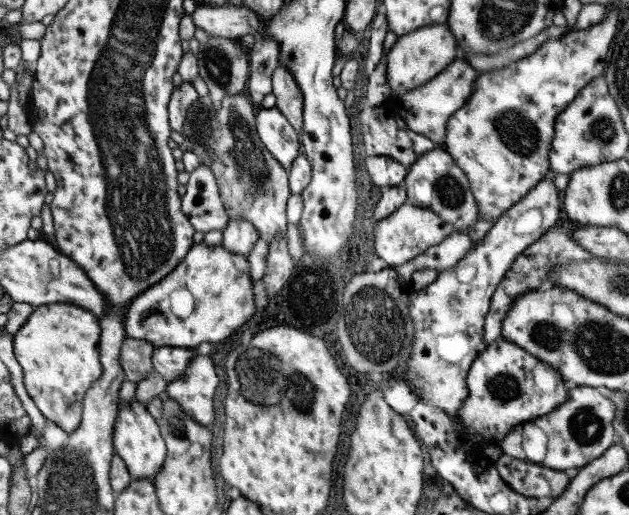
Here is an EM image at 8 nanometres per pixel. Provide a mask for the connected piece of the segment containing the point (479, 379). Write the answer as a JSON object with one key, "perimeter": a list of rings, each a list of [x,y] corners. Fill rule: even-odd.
{"perimeter":[[[502,337],[485,344],[469,365],[465,377],[468,395],[457,409],[457,419],[465,431],[500,443],[514,426],[527,423],[568,399],[569,385],[545,362]]]}

